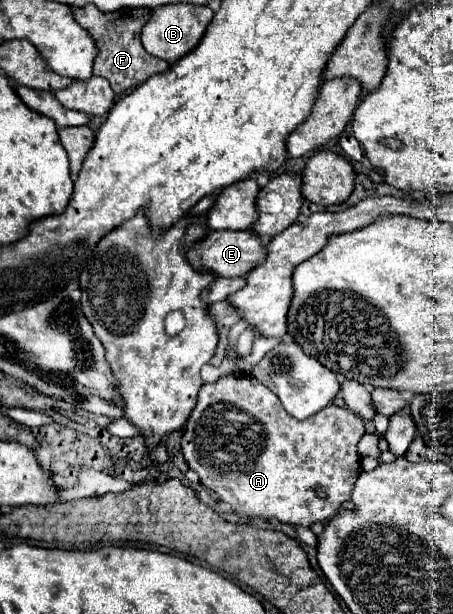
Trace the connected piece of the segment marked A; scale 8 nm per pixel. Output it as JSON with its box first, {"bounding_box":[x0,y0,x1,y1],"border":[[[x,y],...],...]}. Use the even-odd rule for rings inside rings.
{"bounding_box":[182,374,364,526],"border":[[[226,374],[226,376],[220,376],[216,382],[204,384],[200,388],[198,404],[194,406],[194,410],[192,410],[192,414],[190,414],[188,422],[186,422],[186,428],[184,428],[182,454],[184,454],[186,462],[188,462],[188,466],[192,470],[196,470],[196,474],[200,476],[200,482],[204,486],[208,486],[210,490],[214,490],[222,502],[228,502],[234,508],[236,514],[248,516],[248,518],[272,518],[274,516],[274,518],[278,518],[280,522],[286,522],[286,524],[304,524],[304,526],[310,526],[314,522],[326,522],[326,520],[330,520],[340,510],[340,506],[348,500],[352,484],[356,482],[356,476],[360,474],[360,456],[358,456],[356,444],[362,438],[362,434],[364,434],[364,422],[362,422],[362,418],[356,416],[354,412],[350,412],[348,408],[330,404],[324,410],[320,410],[316,416],[298,422],[298,420],[292,420],[292,416],[288,416],[288,412],[284,412],[284,408],[280,408],[280,400],[276,400],[276,394],[272,394],[272,390],[268,390],[264,384],[260,384],[254,376],[250,376],[250,374],[244,374],[244,376]],[[318,486],[324,488],[326,498],[320,498],[316,494]]]}

